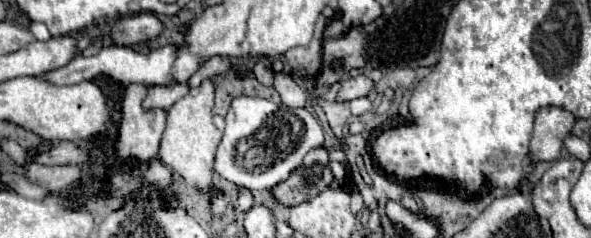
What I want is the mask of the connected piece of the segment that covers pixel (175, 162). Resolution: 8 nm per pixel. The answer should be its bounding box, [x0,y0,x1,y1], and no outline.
[159,78,221,188]

